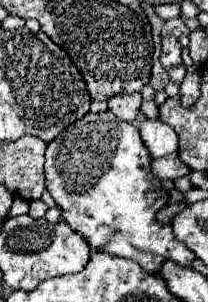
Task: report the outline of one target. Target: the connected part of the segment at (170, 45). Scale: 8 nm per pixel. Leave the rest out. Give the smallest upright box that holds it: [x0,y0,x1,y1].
[160,35,182,69]

